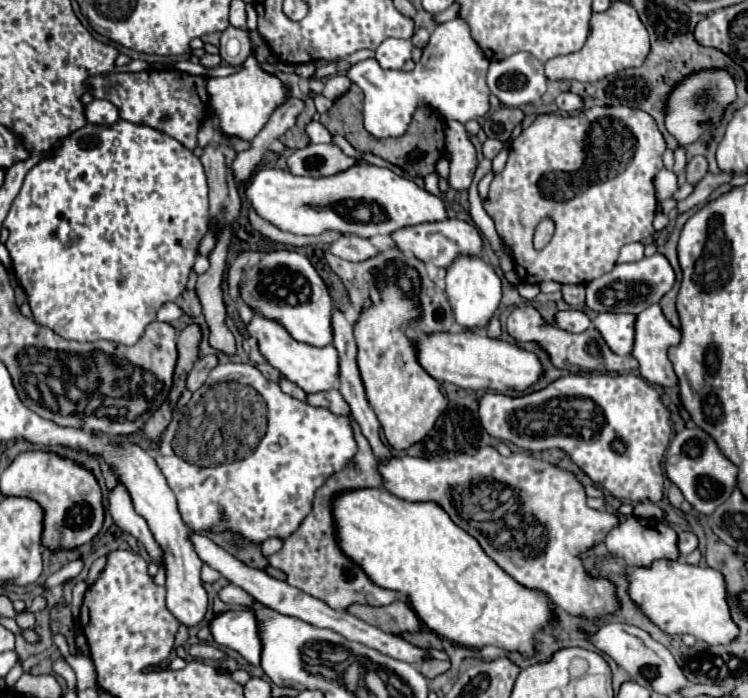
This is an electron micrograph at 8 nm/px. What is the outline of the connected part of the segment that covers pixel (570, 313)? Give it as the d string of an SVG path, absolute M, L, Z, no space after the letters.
M568 308L568 310L556 312L556 324L566 332L584 332L592 322L584 312Z

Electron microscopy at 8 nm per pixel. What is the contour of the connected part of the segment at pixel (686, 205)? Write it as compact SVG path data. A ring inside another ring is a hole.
M706 174L706 176L696 184L694 192L692 192L686 200L678 202L678 210L680 210L680 212L686 212L686 210L690 210L692 206L702 204L702 202L714 192L714 188L718 188L720 184L724 184L724 182L728 182L728 180L732 180L732 174L718 174L718 176Z

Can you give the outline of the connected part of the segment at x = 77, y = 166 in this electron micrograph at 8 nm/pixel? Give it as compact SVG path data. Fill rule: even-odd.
M118 120L110 126L106 124L86 124L80 130L66 136L60 146L52 150L48 158L38 162L24 178L20 194L14 198L12 208L4 220L4 226L10 232L6 248L12 256L14 274L30 298L30 308L34 312L34 320L42 326L52 328L58 336L66 340L78 342L96 342L96 340L110 340L132 346L140 340L144 328L156 320L156 312L162 304L174 302L186 288L188 276L192 272L198 244L206 236L206 222L208 222L208 186L204 176L204 166L198 156L194 156L188 148L184 148L176 138L154 130L152 126L134 126L134 122Z

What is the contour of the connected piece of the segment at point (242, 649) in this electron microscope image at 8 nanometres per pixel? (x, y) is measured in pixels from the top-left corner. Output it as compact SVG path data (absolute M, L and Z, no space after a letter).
M228 610L212 618L210 632L220 646L240 652L252 666L260 666L260 638L250 610Z

